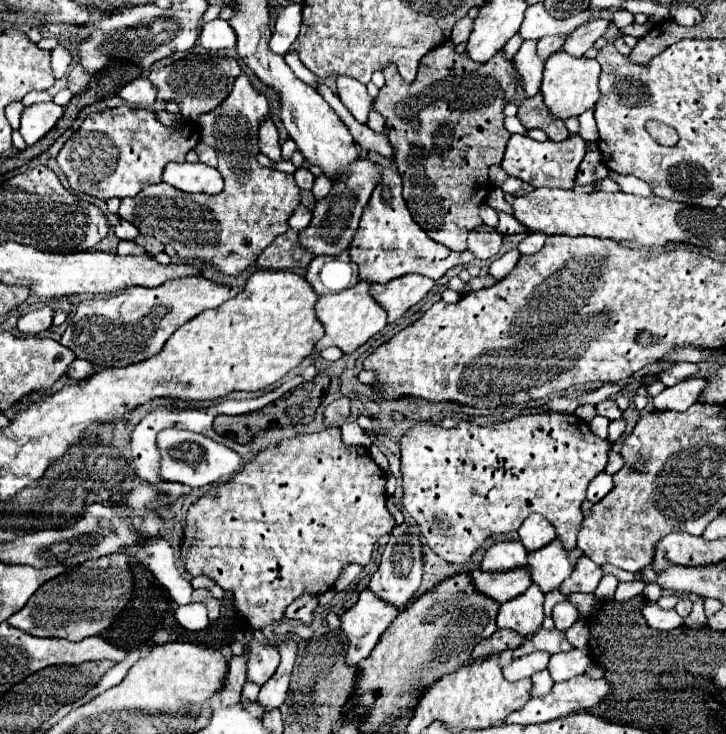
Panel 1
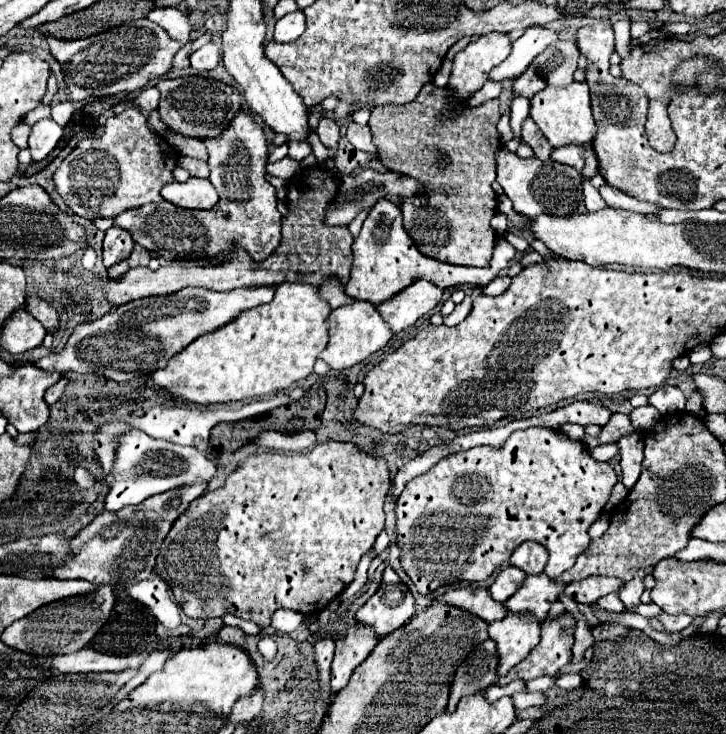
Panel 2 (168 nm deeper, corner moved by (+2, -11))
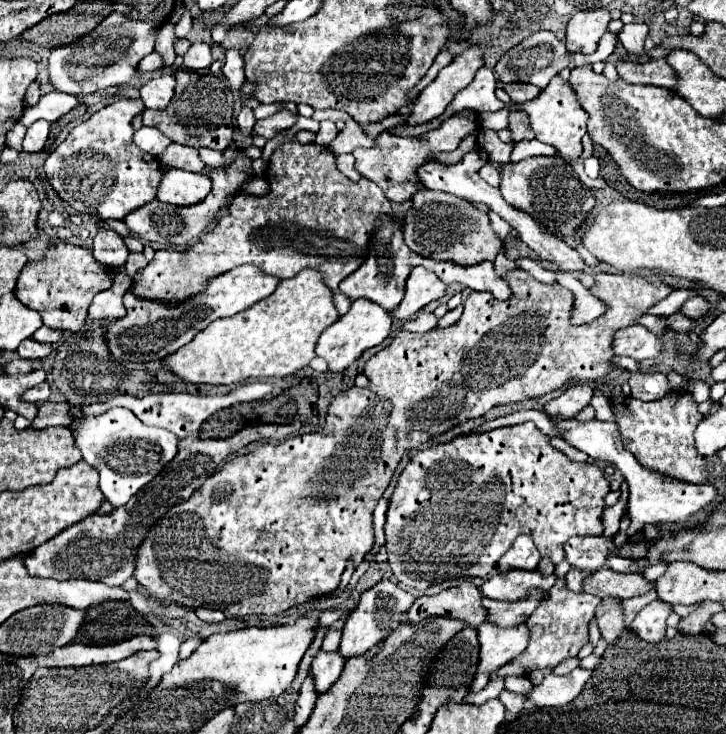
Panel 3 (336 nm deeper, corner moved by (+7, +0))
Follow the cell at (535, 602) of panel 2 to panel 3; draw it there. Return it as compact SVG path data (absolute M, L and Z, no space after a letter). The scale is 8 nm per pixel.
M532 589L532 593L528 597L524 597L524 601L486 599L484 607L488 609L488 621L492 621L500 627L512 627L512 625L524 623L530 617L530 613L538 607L540 601L542 601L540 589Z

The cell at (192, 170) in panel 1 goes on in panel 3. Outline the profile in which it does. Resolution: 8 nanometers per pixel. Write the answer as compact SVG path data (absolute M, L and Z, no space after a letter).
M170 169L158 187L158 199L172 205L194 205L206 199L212 183L204 173Z

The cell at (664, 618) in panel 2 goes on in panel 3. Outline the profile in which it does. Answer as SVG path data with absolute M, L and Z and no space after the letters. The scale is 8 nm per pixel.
M654 601L646 605L634 619L632 631L644 641L660 641L666 633L666 619L672 613L672 605Z

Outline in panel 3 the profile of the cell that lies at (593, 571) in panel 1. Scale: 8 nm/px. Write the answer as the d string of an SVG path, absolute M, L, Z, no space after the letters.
M600 569L588 577L584 577L584 591L598 597L620 597L630 599L634 595L642 595L654 587L644 575L626 575L616 573L612 569Z

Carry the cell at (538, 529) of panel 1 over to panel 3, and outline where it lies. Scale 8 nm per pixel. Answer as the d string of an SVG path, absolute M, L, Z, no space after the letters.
M520 535L520 537L516 537L514 545L498 561L498 569L500 571L508 571L508 569L528 569L528 571L534 571L538 561L540 561L540 553L538 553L532 537Z

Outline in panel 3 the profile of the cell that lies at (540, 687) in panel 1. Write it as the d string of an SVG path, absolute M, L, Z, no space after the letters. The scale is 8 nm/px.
M504 689L502 691L502 695L500 695L500 701L506 705L506 709L512 713L512 715L516 715L516 713L520 713L522 709L524 709L524 695L518 695L518 693L512 693L512 691L508 691L508 689Z

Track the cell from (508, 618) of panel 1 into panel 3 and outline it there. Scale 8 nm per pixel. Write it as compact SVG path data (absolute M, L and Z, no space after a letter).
M484 621L478 627L480 639L480 665L472 683L472 691L480 691L488 681L490 673L512 661L528 645L528 625L516 625L510 629L496 627Z

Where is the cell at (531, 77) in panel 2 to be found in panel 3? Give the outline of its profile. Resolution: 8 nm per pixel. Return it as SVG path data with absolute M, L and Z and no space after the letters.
M512 83L512 85L504 85L504 91L510 95L510 99L514 103L522 103L522 101L530 101L532 97L536 97L540 93L540 87L524 85L524 83Z

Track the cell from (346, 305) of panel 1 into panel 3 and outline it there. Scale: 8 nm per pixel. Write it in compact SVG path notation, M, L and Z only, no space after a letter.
M364 299L352 301L348 313L342 315L332 327L328 327L320 335L320 339L316 343L316 355L326 359L330 371L336 371L336 373L344 371L348 365L352 365L362 355L362 351L380 345L388 337L390 325L392 325L390 315L384 309L380 309L378 305L372 305L372 301L364 301Z

